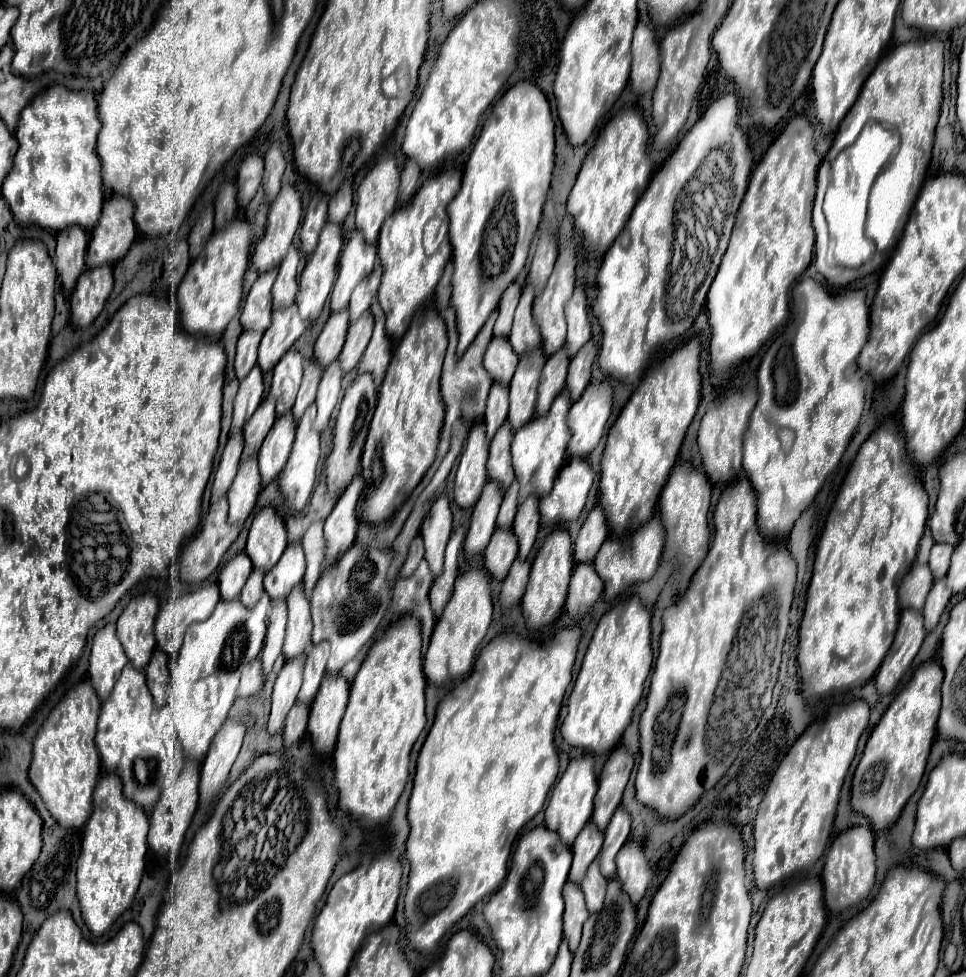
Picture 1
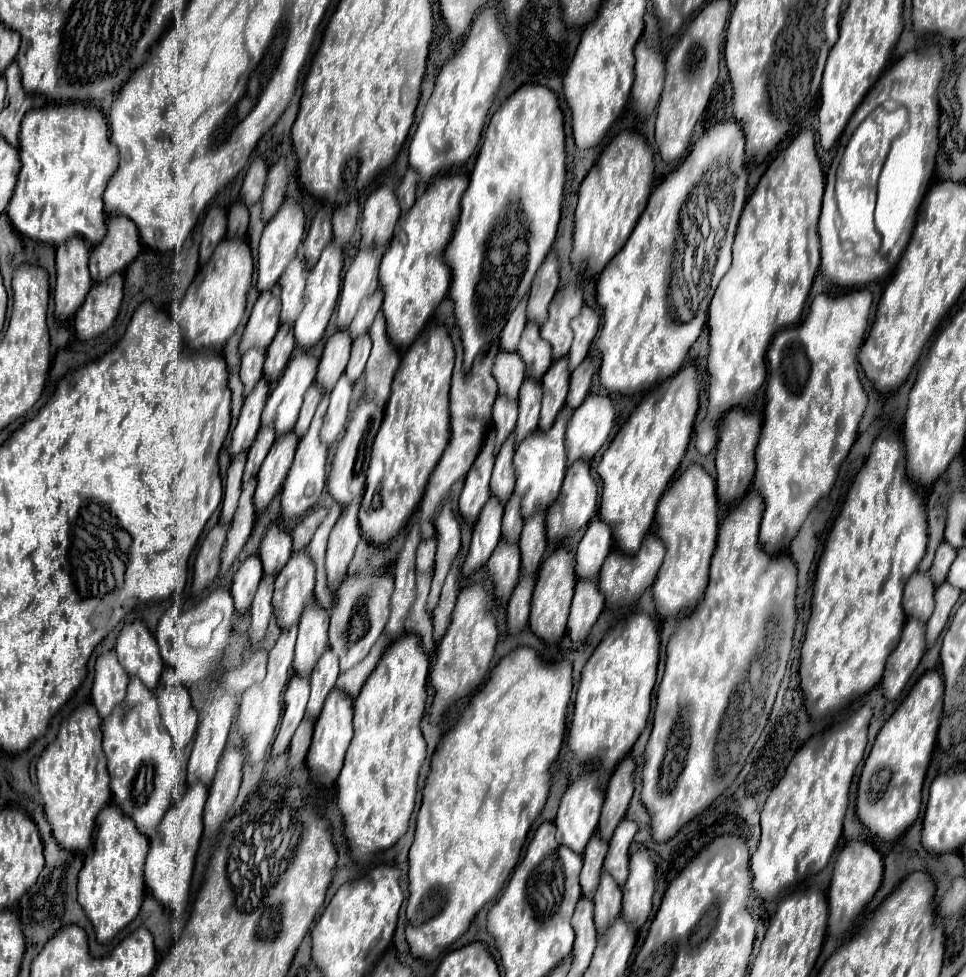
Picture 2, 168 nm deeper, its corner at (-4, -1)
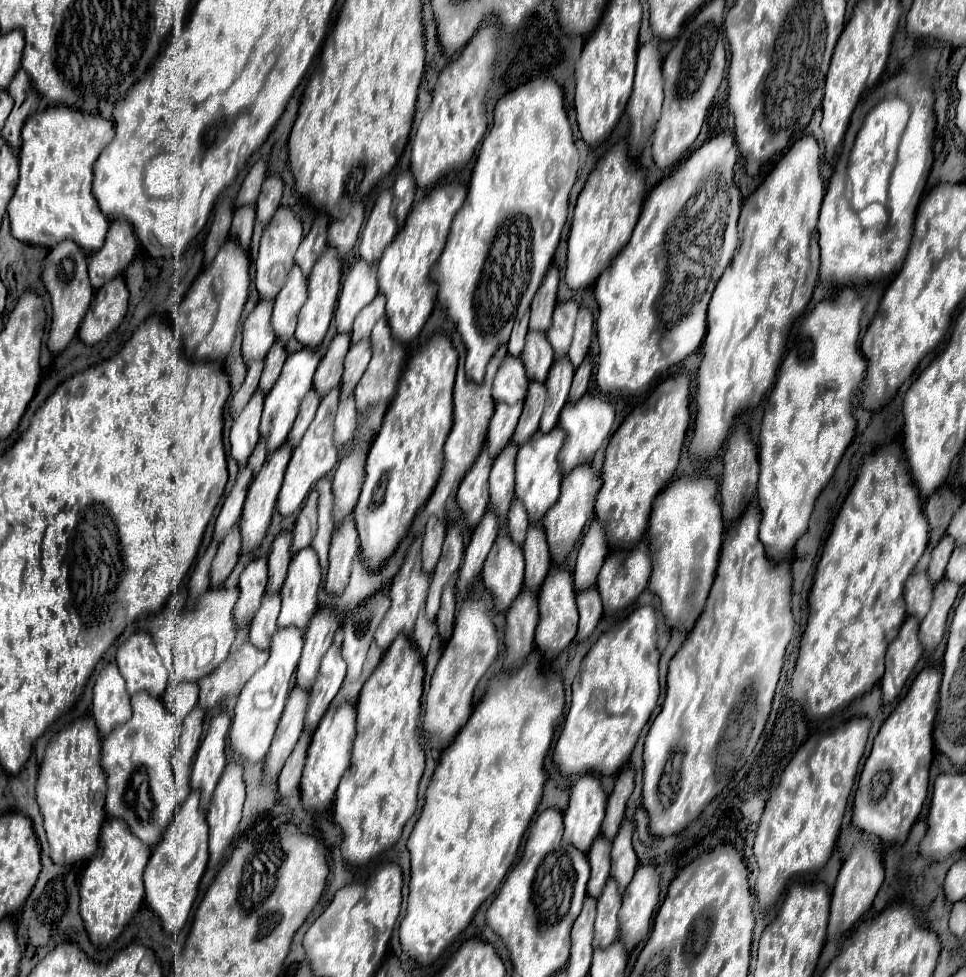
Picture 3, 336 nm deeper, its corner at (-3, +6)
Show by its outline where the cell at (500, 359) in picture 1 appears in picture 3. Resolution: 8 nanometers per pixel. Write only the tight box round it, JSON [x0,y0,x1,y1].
[493,355,527,403]

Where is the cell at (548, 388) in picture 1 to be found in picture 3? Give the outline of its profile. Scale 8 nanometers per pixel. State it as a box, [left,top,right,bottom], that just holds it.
[541,359,575,433]

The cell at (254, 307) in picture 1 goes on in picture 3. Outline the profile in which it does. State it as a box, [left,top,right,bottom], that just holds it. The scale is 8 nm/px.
[243,301,275,361]

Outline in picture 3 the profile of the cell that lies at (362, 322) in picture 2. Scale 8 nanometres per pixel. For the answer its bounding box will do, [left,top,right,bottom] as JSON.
[353,293,385,343]

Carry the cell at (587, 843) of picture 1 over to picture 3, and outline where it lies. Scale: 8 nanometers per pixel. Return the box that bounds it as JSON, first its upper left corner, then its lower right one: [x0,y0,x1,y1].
[587,837,611,899]

